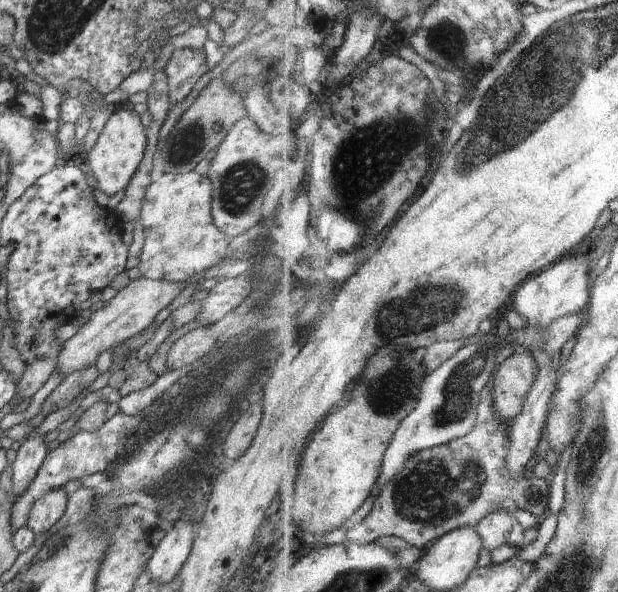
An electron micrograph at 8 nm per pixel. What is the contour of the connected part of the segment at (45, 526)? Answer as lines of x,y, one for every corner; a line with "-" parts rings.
64,489
47,491
39,500
34,501
26,526
37,536
52,530
56,522
63,516
68,496

